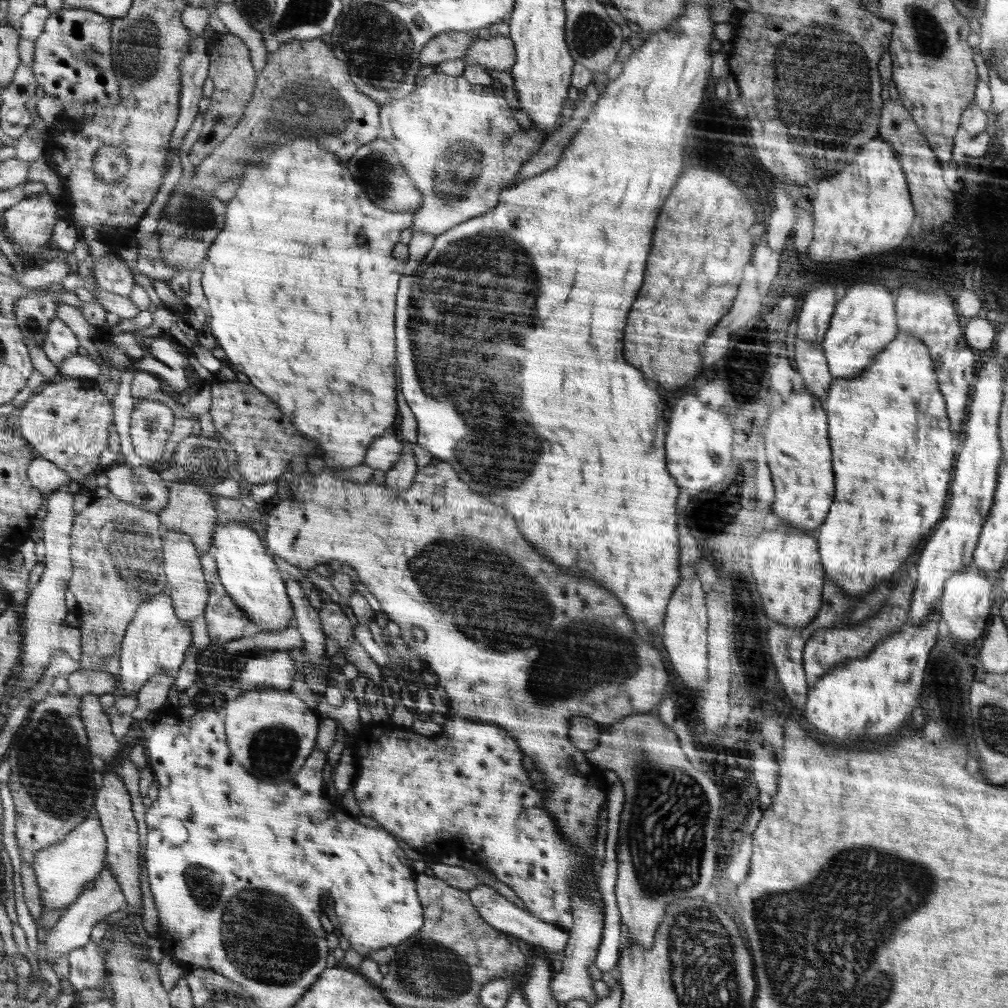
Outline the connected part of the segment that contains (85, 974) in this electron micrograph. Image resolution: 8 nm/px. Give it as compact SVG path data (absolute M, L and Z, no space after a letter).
M89 941L79 949L68 953L70 972L68 983L81 991L83 988L103 988L107 981L107 973L99 945Z

